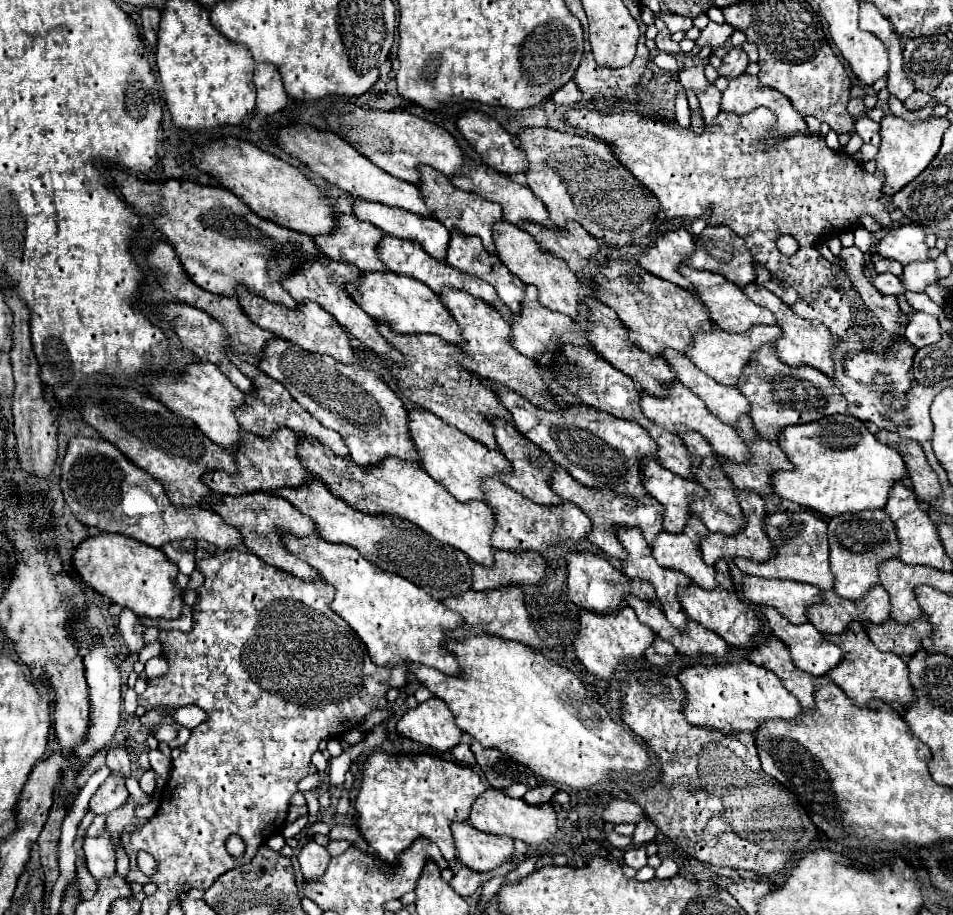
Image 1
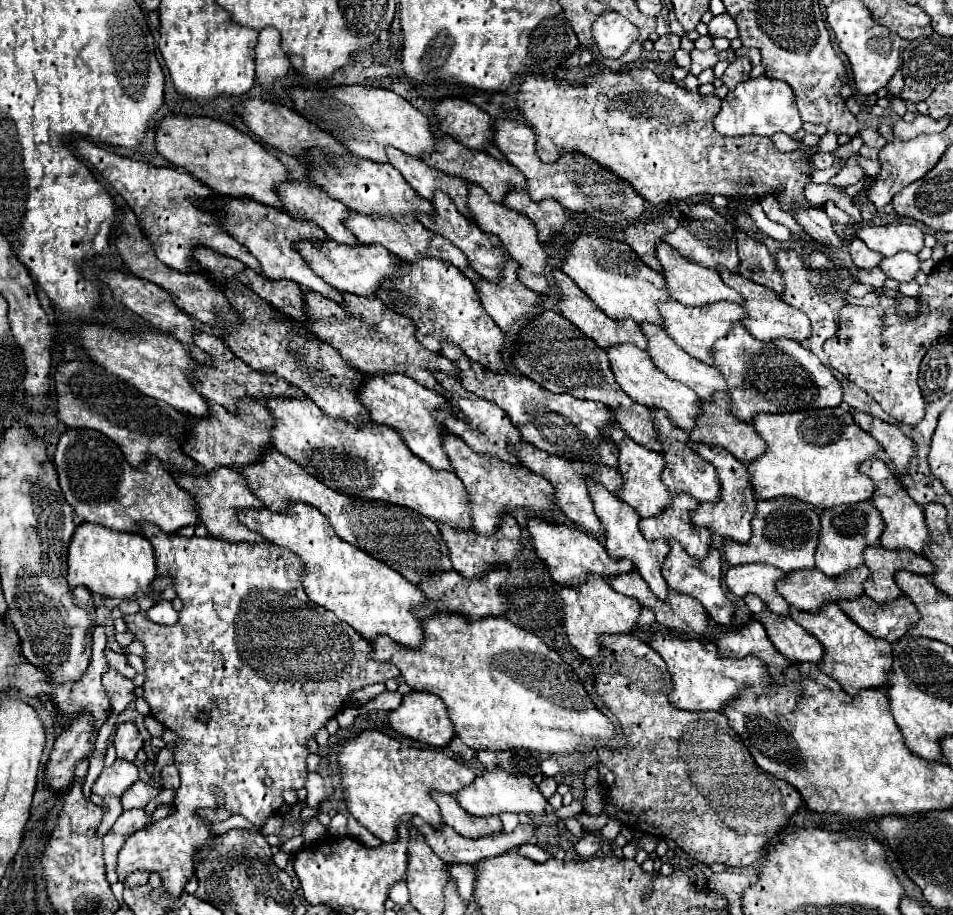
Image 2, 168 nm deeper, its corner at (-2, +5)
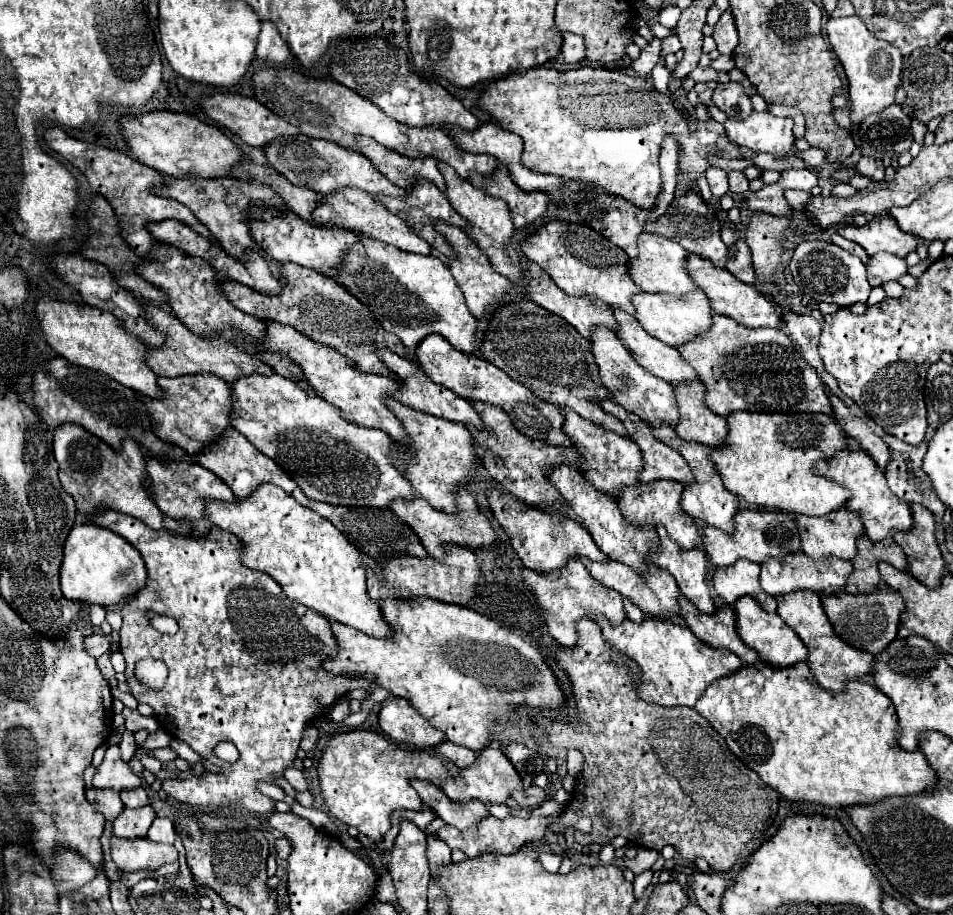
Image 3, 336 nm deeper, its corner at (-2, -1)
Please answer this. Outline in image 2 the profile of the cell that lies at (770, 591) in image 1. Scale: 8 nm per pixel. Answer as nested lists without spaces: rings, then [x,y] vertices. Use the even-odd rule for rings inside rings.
[[[743,564],[727,570],[727,588],[735,596],[755,594],[759,596],[767,608],[779,616],[789,616],[791,606],[787,600],[777,592],[777,582],[785,578],[783,570],[775,570],[775,566],[767,564]]]

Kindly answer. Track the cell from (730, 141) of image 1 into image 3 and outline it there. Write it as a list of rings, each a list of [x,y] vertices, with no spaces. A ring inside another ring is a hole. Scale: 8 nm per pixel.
[[[541,66],[493,80],[491,84],[485,86],[477,106],[489,112],[503,130],[523,138],[525,150],[521,162],[525,168],[605,188],[609,194],[617,194],[643,210],[651,210],[655,206],[655,198],[661,188],[661,174],[659,174],[661,140],[669,134],[677,138],[681,146],[679,152],[681,170],[689,180],[695,180],[709,168],[707,158],[715,154],[715,142],[719,130],[717,128],[719,122],[715,120],[707,122],[697,120],[697,132],[691,134],[683,112],[679,112],[665,94],[659,94],[651,84],[651,80],[591,66],[567,72]]]

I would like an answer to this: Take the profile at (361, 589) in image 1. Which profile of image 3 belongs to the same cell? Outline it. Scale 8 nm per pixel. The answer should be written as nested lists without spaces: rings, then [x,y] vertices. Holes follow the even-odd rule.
[[[261,484],[251,496],[247,496],[247,500],[235,500],[231,504],[221,500],[207,500],[207,518],[211,520],[211,524],[227,532],[233,532],[243,544],[243,554],[241,554],[243,566],[257,572],[259,570],[267,572],[283,588],[289,600],[305,604],[307,608],[317,610],[321,616],[347,624],[355,630],[361,630],[367,636],[373,638],[391,636],[393,628],[389,628],[389,624],[381,618],[379,606],[367,596],[365,590],[365,572],[367,568],[377,570],[377,566],[371,562],[369,556],[361,554],[353,544],[349,544],[349,540],[327,518],[301,506],[279,486]]]

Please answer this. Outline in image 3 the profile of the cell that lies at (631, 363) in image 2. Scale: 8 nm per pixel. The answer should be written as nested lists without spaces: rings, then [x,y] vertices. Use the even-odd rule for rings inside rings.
[[[593,328],[589,338],[591,338],[591,346],[593,346],[595,364],[599,366],[599,378],[603,382],[603,386],[611,392],[613,402],[621,404],[629,412],[635,412],[639,418],[647,420],[653,426],[659,426],[663,422],[673,426],[679,420],[671,384],[653,376],[645,368],[641,368],[635,362],[635,358],[631,356],[631,352],[621,344],[621,340],[609,328]]]

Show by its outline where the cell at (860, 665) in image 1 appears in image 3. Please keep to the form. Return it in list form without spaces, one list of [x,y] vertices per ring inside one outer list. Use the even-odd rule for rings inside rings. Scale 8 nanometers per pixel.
[[[791,592],[791,596],[775,596],[775,600],[777,600],[777,614],[787,622],[787,626],[807,646],[807,650],[809,650],[807,666],[811,668],[813,676],[825,690],[841,692],[847,680],[861,680],[865,674],[869,674],[873,670],[875,656],[863,652],[863,650],[851,648],[833,632],[833,626],[823,612],[821,598],[815,596],[815,592]]]

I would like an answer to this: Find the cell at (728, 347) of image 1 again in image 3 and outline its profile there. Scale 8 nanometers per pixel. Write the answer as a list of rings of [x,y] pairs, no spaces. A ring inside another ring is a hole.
[[[639,292],[631,298],[635,304],[637,322],[661,342],[669,346],[679,346],[693,336],[705,336],[711,326],[711,306],[703,292],[689,292],[687,296],[659,296],[651,292]]]

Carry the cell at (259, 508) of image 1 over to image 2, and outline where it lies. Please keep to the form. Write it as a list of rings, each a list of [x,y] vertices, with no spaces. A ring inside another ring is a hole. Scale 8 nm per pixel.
[[[217,468],[213,472],[207,474],[195,474],[195,476],[179,476],[173,474],[173,478],[177,480],[177,484],[181,488],[185,488],[189,494],[195,496],[195,500],[199,502],[199,518],[201,524],[207,526],[207,530],[221,540],[227,542],[257,542],[257,544],[269,544],[261,534],[249,530],[247,526],[243,526],[239,522],[239,512],[241,510],[249,510],[249,508],[265,508],[263,502],[253,494],[253,490],[247,486],[245,478],[241,472],[233,470],[233,468]]]

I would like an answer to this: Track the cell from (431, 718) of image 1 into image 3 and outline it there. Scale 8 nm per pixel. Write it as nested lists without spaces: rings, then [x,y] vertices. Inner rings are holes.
[[[389,696],[379,706],[381,730],[399,744],[413,744],[419,748],[433,748],[445,740],[445,734],[433,728],[407,700]]]

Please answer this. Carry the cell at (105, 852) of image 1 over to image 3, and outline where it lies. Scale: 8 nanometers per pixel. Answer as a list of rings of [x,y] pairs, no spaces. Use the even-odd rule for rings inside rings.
[[[85,786],[85,796],[91,802],[91,806],[105,816],[107,822],[113,822],[119,812],[123,810],[123,802],[119,798],[119,792],[111,788],[95,788],[95,786]]]

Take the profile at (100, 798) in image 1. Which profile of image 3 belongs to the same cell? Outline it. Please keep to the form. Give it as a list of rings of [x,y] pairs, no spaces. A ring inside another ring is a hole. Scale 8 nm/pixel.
[[[109,746],[107,754],[93,776],[95,788],[113,788],[117,792],[125,788],[139,788],[141,778],[129,768],[127,762],[121,760],[119,746]]]

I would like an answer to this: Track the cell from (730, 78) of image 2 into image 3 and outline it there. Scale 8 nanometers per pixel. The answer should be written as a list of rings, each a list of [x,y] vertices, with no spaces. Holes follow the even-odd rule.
[[[727,82],[727,84],[717,84],[713,92],[713,104],[717,104],[719,110],[723,110],[727,116],[743,116],[751,114],[751,100],[745,96],[743,88],[739,82]]]

